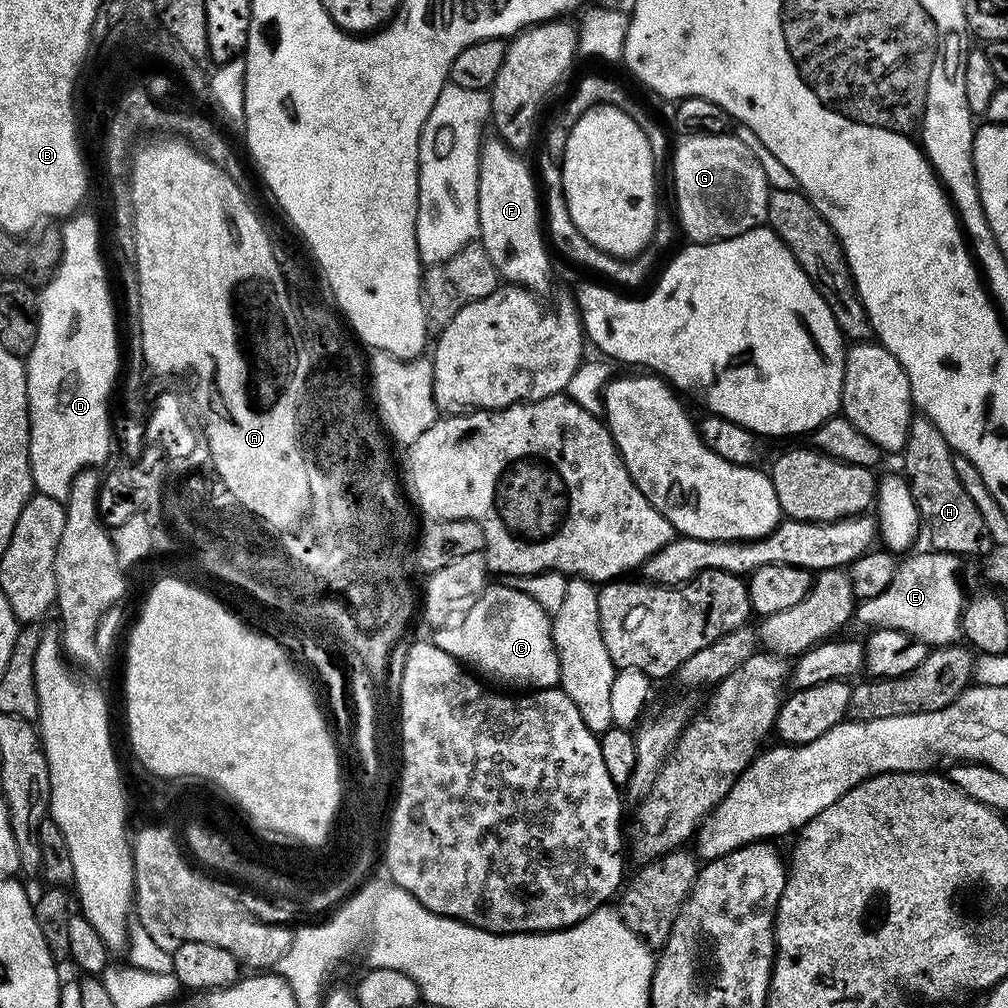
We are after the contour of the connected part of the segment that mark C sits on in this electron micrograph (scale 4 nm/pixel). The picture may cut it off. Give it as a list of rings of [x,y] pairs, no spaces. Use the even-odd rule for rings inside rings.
[[[493,583],[458,622],[439,629],[435,644],[469,669],[521,684],[521,689],[557,687],[560,667],[549,613],[522,590],[504,584]]]

